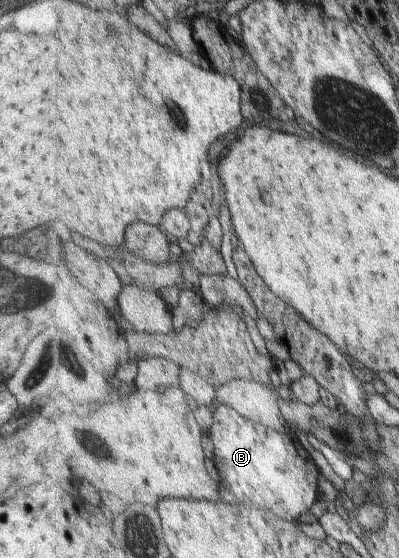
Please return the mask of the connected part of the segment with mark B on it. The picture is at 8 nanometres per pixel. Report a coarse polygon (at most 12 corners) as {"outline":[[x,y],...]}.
{"outline":[[216,404],[223,501],[295,521],[321,472],[291,430]]}

